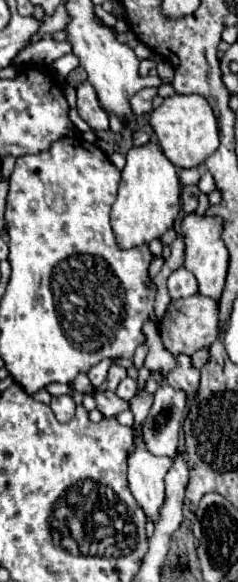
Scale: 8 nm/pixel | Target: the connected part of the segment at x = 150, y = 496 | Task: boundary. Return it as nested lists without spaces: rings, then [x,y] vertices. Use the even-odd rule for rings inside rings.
[[[138,437],[134,455],[128,457],[128,483],[136,503],[146,513],[148,521],[156,523],[164,503],[164,475],[170,469],[170,459],[158,459],[142,447]]]

